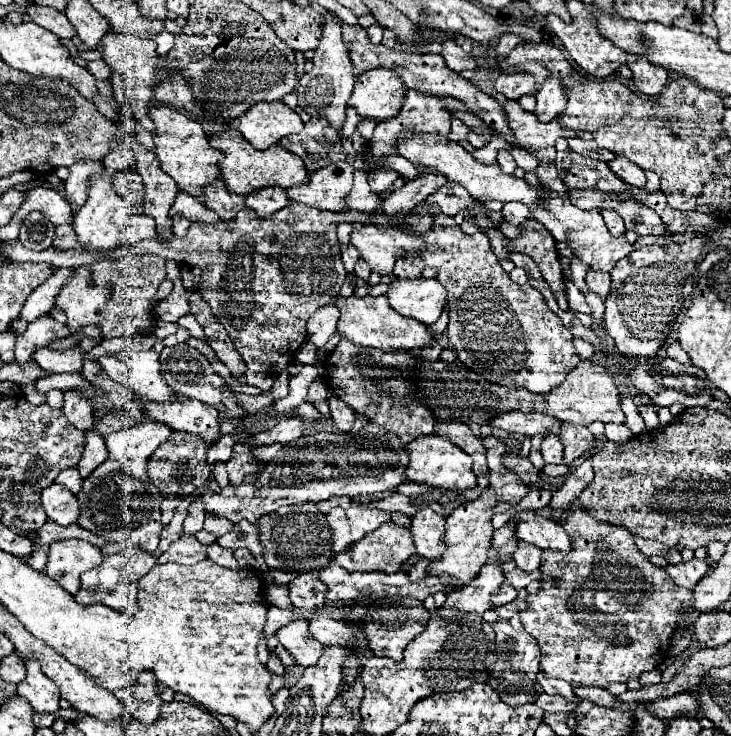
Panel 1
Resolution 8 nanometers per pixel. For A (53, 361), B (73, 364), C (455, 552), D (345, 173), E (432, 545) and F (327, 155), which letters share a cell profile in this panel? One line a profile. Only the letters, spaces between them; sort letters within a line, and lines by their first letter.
A B
C
D
E
F

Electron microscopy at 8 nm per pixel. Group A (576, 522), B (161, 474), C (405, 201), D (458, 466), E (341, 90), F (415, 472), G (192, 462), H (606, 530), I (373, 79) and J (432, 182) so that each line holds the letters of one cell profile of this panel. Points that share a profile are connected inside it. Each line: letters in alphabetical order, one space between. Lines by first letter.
A H
B G
C J
D F
E
I

